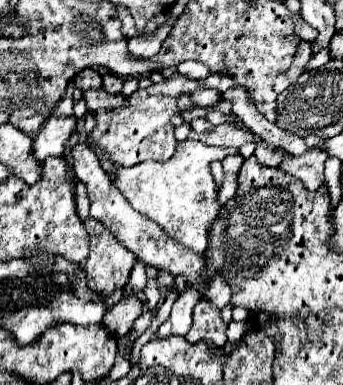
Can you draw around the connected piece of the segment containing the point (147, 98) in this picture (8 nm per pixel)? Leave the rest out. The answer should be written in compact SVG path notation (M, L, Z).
M174 73L174 77L154 83L148 89L138 89L134 95L128 97L128 107L116 111L98 111L96 127L86 135L86 143L90 143L92 139L92 143L102 149L106 159L110 159L118 167L132 167L148 159L168 161L176 151L174 127L170 125L170 117L178 113L176 99L182 93L188 93L198 107L214 105L221 98L217 90L196 89L196 81L190 81L184 75Z

